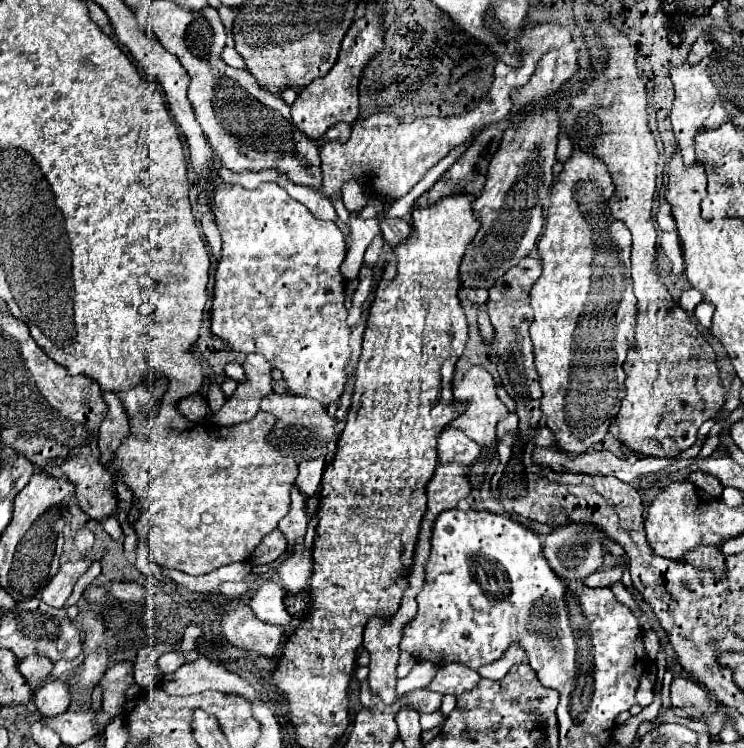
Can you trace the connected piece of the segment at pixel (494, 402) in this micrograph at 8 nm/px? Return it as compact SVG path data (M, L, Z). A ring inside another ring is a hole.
M473 366L465 372L463 380L453 388L453 394L455 394L455 400L457 402L467 402L467 410L455 418L451 422L451 426L459 428L461 432L465 432L469 438L473 438L475 442L479 444L485 444L485 446L491 446L497 436L495 436L495 426L497 426L497 420L507 416L507 408L505 404L497 398L497 392L495 392L495 380L493 376L483 368L483 366Z

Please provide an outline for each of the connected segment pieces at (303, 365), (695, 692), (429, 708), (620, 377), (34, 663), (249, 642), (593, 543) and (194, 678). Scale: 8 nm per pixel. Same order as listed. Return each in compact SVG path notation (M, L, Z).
M265 182L255 190L247 190L239 184L219 184L215 188L215 196L213 196L213 210L215 210L215 218L217 218L217 226L221 230L221 238L223 238L223 250L221 250L221 258L217 264L217 274L215 274L215 298L213 298L213 308L211 308L211 332L225 340L231 350L235 352L243 352L243 354L261 354L265 356L265 360L281 370L283 380L287 384L287 390L291 394L297 396L309 396L315 398L323 408L333 406L339 396L343 394L345 382L347 382L347 364L351 358L351 346L349 346L349 336L351 336L351 328L347 326L347 310L343 306L345 302L345 280L339 272L339 266L345 260L345 242L343 242L343 232L337 228L337 224L333 222L323 222L317 220L301 202L293 200L279 184L275 182Z
M675 676L671 682L671 702L673 706L685 710L693 720L699 720L701 714L707 710L711 712L713 708L721 708L717 702L711 700L705 688L683 676Z
M421 688L421 690L413 690L409 694L409 698L413 702L413 708L419 710L421 714L423 712L431 714L431 712L435 712L435 710L441 708L441 696L439 696L439 692L427 692L425 688Z
M573 150L571 158L565 162L563 166L563 172L555 178L555 184L551 188L551 194L549 194L549 210L547 210L547 222L545 222L545 228L541 232L541 238L539 238L539 244L537 244L537 250L539 250L539 256L541 256L541 262L543 262L543 272L539 276L539 280L533 284L531 288L531 306L535 310L535 320L531 324L531 342L533 342L533 354L535 354L535 366L537 366L537 372L541 376L541 388L543 388L543 398L541 398L541 412L545 416L545 424L547 428L553 432L553 438L555 438L555 446L565 452L569 458L577 458L581 454L585 454L589 448L593 448L597 442L601 442L613 422L613 418L619 414L619 408L621 408L621 402L625 398L625 370L623 370L623 364L627 360L627 352L631 348L635 348L635 340L633 340L633 334L635 334L635 312L637 312L637 300L633 296L633 282L631 282L631 262L629 262L629 254L631 254L631 234L629 234L629 228L615 220L611 216L611 210L609 210L609 204L607 200L615 194L615 184L613 184L613 178L607 170L607 166L595 156L595 154L589 154L585 150Z
M31 654L31 656L25 656L25 658L17 660L17 670L27 680L27 684L37 690L47 682L47 678L53 670L53 662L47 656Z
M245 604L231 606L225 612L221 628L233 646L253 650L263 656L273 656L281 642L281 628L261 622Z
M571 522L567 526L555 526L543 538L543 556L549 562L551 570L563 580L583 580L593 574L603 564L603 538L605 532L595 524L577 524Z
M203 654L195 662L181 666L177 672L165 674L159 688L163 688L169 696L187 696L205 690L219 690L219 692L233 690L247 698L261 700L261 694L247 680L239 678L237 674L209 660Z

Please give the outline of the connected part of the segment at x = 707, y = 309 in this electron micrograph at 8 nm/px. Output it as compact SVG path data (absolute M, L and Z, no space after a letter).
M701 302L701 304L697 306L697 310L695 310L695 318L697 318L697 322L699 322L707 332L711 332L713 312L715 312L715 308L711 308L707 302Z

